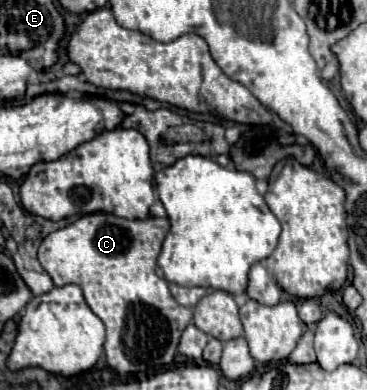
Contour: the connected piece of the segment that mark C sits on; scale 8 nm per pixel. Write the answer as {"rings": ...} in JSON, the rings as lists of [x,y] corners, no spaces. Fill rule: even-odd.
{"rings":[[[86,214],[76,222],[50,232],[38,250],[38,260],[42,268],[50,274],[56,286],[78,284],[84,290],[86,304],[106,326],[106,362],[112,370],[120,374],[144,372],[150,368],[172,364],[182,330],[192,320],[192,310],[180,306],[170,294],[168,282],[156,274],[156,260],[162,250],[162,242],[170,230],[168,218],[148,216],[144,220],[128,220],[116,214]]]}

